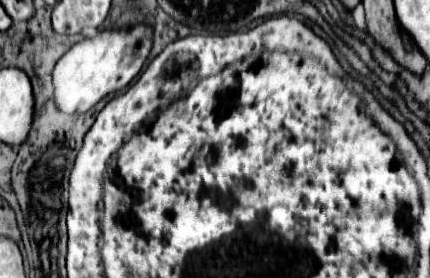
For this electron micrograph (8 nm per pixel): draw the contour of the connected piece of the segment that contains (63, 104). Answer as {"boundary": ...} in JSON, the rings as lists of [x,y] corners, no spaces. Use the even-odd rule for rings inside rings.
{"boundary":[[[139,25],[131,31],[101,31],[93,39],[75,43],[53,69],[53,99],[61,113],[81,115],[93,109],[105,95],[125,89],[141,71],[151,51],[151,29]]]}

